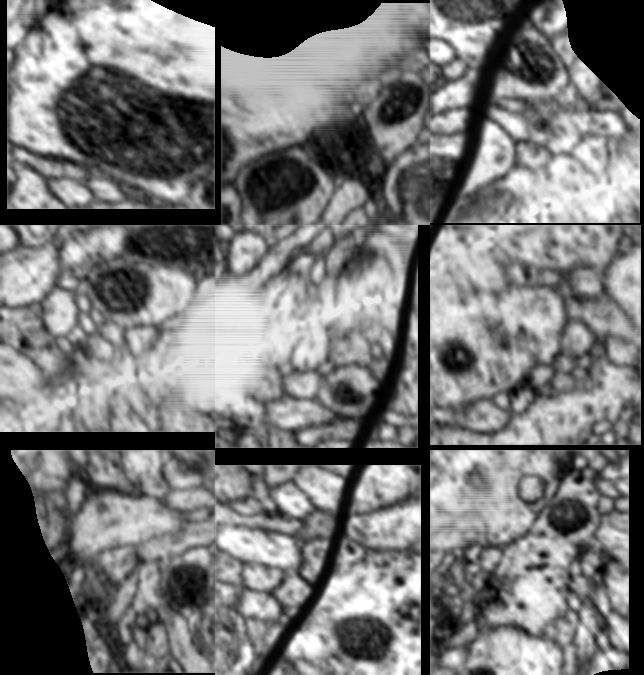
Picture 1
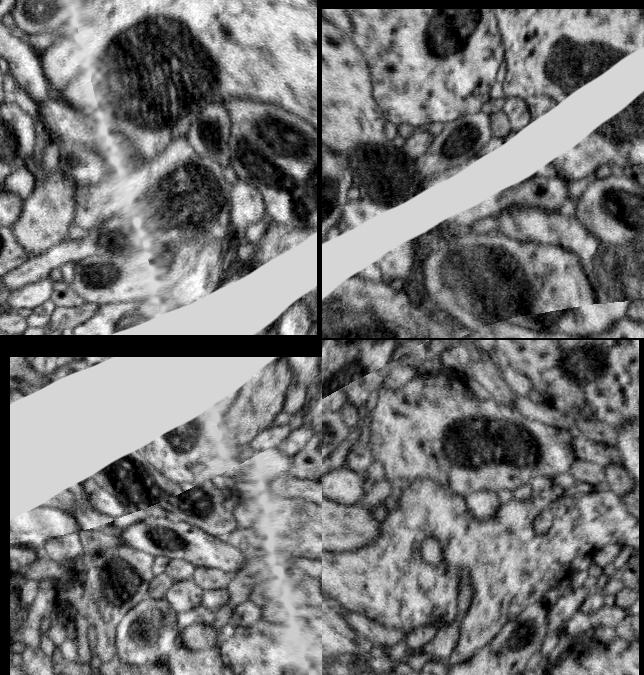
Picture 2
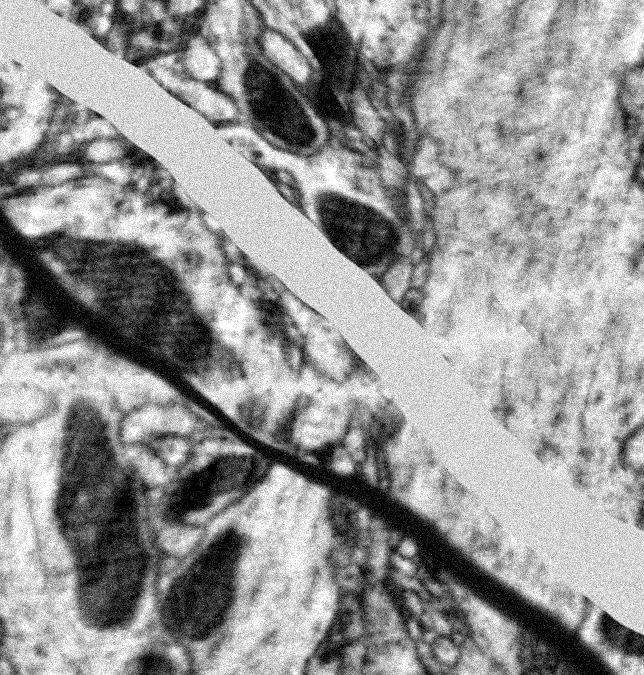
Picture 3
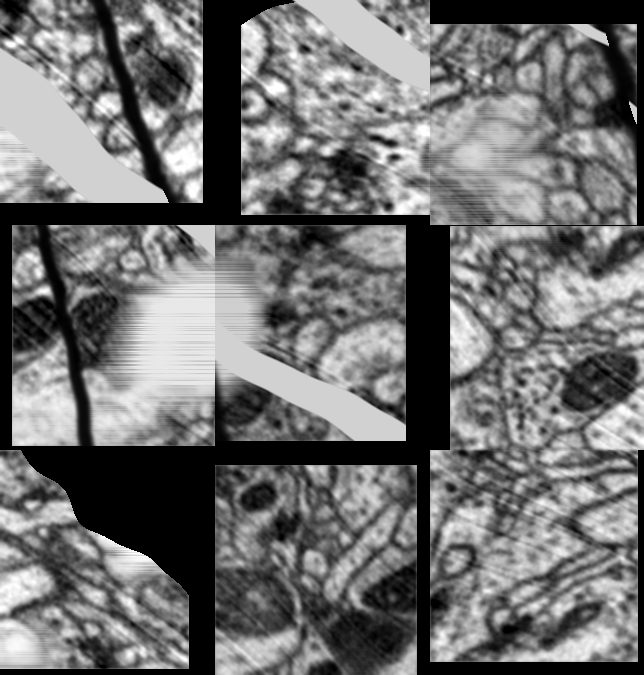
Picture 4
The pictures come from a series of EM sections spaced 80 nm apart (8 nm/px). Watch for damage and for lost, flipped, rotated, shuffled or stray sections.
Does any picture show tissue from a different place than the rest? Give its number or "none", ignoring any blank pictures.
3

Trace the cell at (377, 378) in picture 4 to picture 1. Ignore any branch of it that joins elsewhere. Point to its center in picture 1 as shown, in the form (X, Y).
(2, 238)

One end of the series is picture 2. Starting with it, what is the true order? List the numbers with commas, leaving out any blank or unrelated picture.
2, 1, 4

